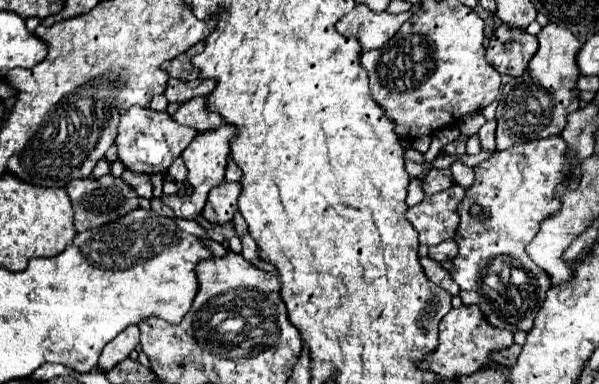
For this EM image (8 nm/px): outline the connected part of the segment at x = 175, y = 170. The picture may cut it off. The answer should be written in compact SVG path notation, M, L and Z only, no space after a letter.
M178 158L178 160L168 168L168 174L170 174L170 178L174 178L176 182L184 182L184 180L186 180L186 166L184 166L184 160Z

